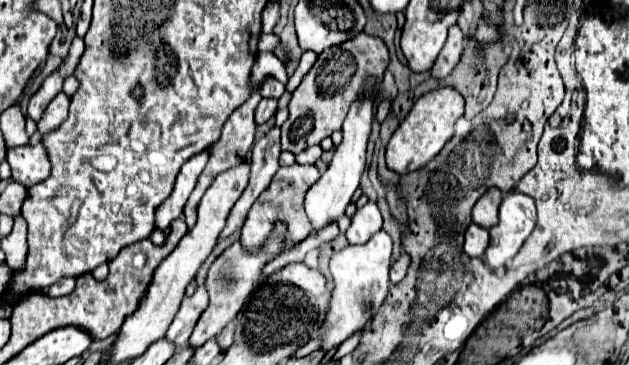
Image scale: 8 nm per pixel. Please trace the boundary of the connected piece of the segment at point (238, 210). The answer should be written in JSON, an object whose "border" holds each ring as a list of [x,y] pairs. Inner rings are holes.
{"border":[[[273,127],[267,135],[263,135],[251,149],[251,177],[249,185],[245,187],[243,195],[237,199],[235,207],[231,209],[231,215],[227,219],[225,229],[221,231],[221,239],[231,235],[235,229],[239,229],[247,217],[247,211],[255,203],[255,199],[269,187],[273,175],[279,169],[279,153],[281,153],[281,143],[279,143],[279,127]]]}

